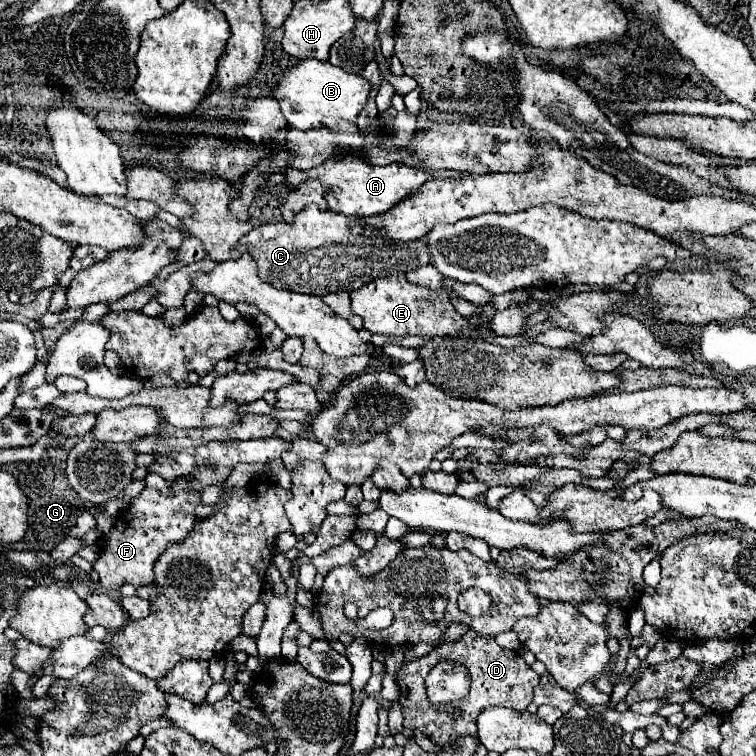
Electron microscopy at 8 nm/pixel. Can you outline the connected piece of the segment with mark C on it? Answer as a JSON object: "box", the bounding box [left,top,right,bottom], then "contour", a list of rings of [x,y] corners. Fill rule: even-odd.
{"box":[244,204,432,296],"contour":[[[308,204],[296,216],[294,224],[262,224],[248,232],[244,242],[250,244],[250,256],[256,260],[262,280],[276,288],[318,296],[340,290],[352,292],[374,278],[390,278],[432,264],[430,248],[422,240],[394,242],[382,236],[368,238],[364,234],[352,234],[352,222],[354,218],[350,216],[340,216],[330,210],[322,212],[316,204]]]}

